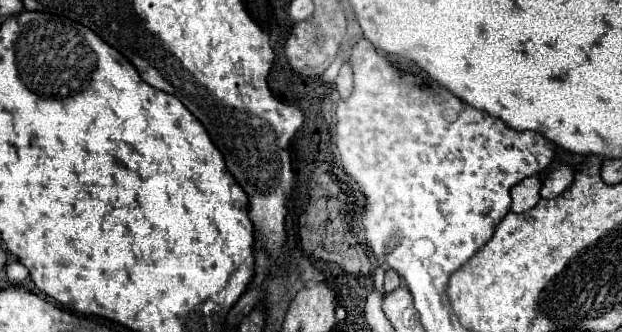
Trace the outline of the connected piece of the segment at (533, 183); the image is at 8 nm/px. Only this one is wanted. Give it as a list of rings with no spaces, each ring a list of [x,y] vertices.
[[[534,175],[534,177],[528,177],[524,181],[520,181],[518,185],[512,187],[512,211],[514,213],[522,213],[522,211],[528,211],[530,207],[534,207],[540,199],[540,185],[542,185],[542,179],[540,175]]]

